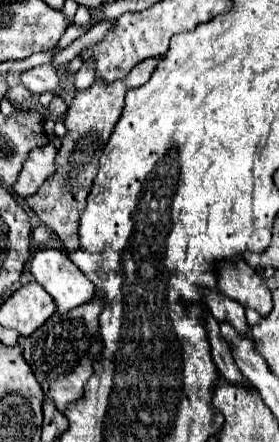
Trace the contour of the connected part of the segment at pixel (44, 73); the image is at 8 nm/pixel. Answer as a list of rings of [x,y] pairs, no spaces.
[[[39,65],[39,67],[27,69],[25,73],[21,73],[21,83],[35,95],[49,91],[59,97],[63,93],[59,73],[51,65]]]

